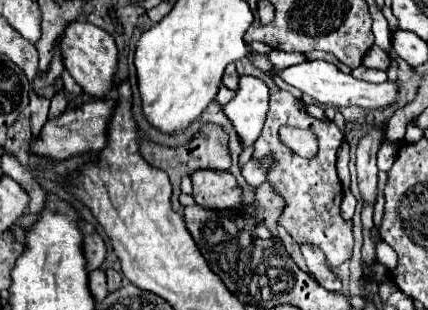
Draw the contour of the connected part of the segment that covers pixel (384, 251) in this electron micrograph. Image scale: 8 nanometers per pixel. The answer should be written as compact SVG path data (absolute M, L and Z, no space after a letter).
M385 242L377 244L377 258L379 258L383 264L387 264L387 268L393 268L393 266L397 264L397 254L395 254Z

